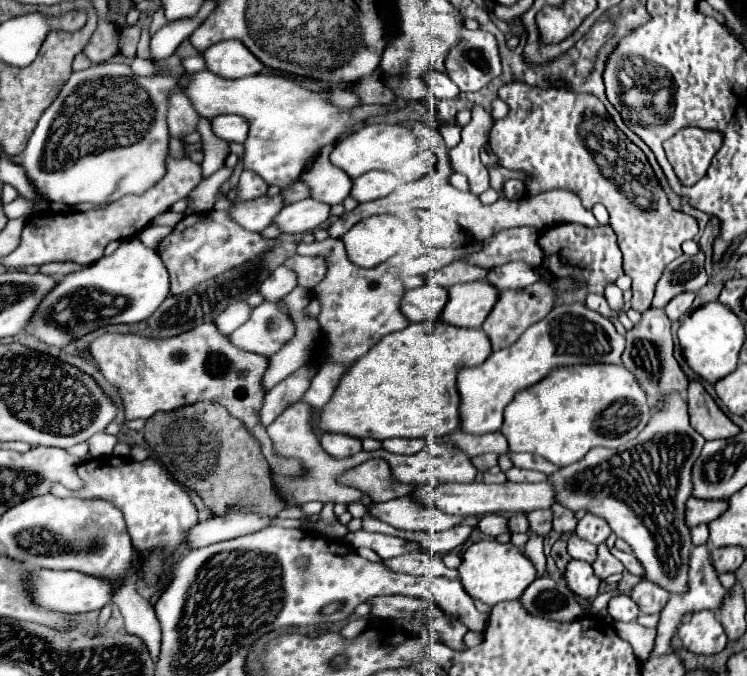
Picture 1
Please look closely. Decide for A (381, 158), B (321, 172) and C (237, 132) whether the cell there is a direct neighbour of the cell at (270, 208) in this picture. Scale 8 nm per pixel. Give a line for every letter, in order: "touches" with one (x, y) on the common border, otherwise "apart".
A: apart
B: apart
C: apart

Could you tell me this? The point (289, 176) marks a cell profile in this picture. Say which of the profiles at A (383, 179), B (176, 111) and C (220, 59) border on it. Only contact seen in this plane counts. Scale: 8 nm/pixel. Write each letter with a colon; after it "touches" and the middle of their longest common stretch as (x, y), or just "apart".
A: apart
B: touches (190, 101)
C: touches (233, 78)

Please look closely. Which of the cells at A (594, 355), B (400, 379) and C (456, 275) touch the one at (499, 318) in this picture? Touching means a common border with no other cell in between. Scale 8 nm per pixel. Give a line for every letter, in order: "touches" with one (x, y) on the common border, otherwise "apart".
A: touches (523, 332)
B: touches (488, 338)
C: apart

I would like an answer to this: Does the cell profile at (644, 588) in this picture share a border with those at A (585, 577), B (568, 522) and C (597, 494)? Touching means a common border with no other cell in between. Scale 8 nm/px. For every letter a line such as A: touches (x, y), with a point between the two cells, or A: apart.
A: apart
B: apart
C: touches (657, 585)

